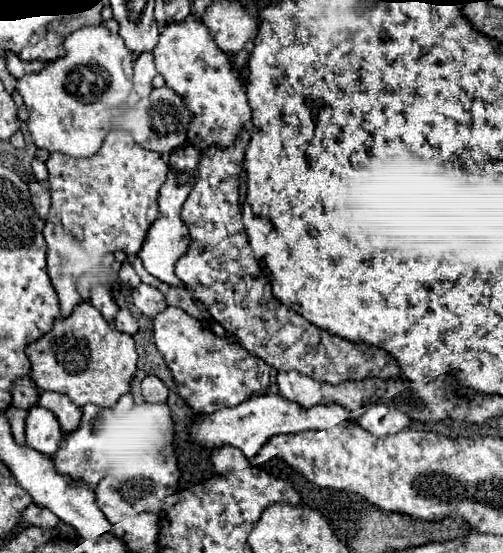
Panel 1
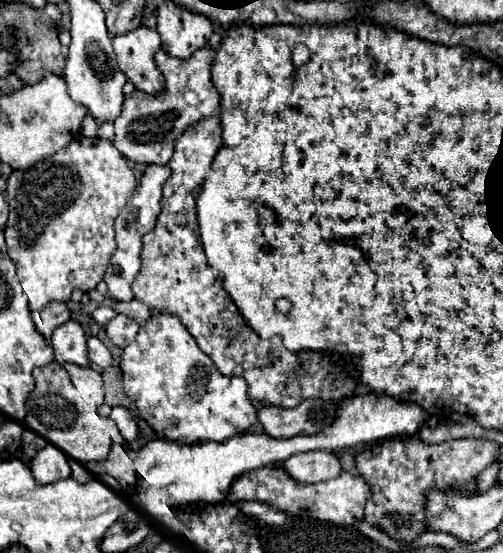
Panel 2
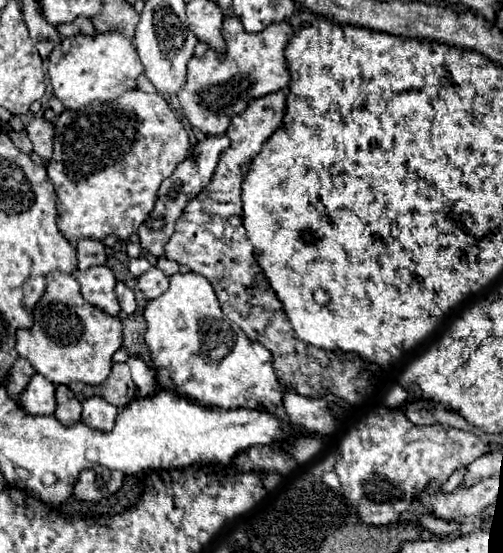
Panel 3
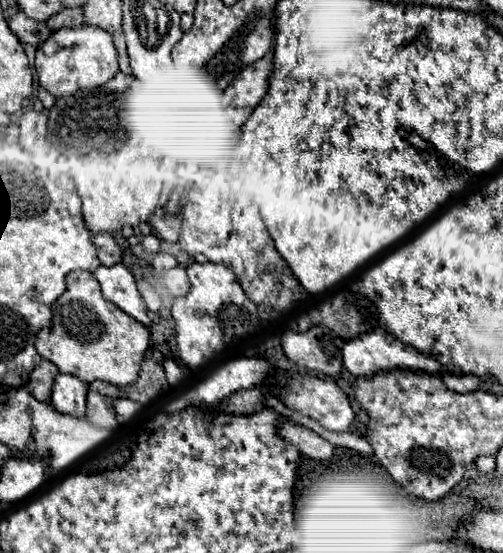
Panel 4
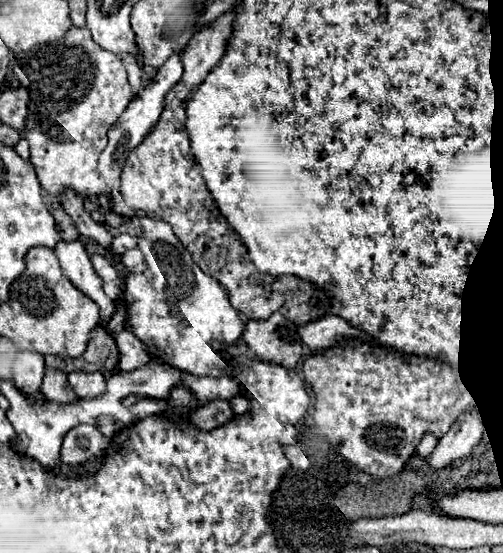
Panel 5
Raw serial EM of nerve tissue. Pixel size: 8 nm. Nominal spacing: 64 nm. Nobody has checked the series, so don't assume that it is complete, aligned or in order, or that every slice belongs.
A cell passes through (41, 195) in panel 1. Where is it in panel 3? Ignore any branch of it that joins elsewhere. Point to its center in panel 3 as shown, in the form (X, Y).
(40, 134)

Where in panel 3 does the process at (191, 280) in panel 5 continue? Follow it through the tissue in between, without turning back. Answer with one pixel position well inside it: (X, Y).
(205, 357)

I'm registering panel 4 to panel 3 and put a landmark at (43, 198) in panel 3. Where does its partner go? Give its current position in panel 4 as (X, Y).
(58, 200)

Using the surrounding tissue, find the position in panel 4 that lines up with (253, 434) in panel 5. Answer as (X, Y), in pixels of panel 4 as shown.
(275, 424)

